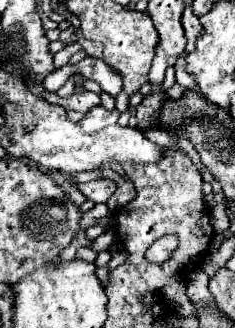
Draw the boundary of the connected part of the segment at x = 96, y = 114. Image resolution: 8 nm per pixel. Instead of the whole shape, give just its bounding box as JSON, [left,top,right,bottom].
[80,106,120,132]

